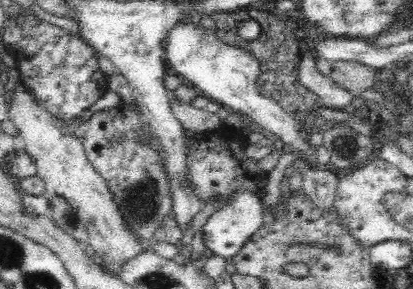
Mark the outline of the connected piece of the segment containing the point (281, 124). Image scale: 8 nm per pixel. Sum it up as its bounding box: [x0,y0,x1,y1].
[164,16,311,158]

